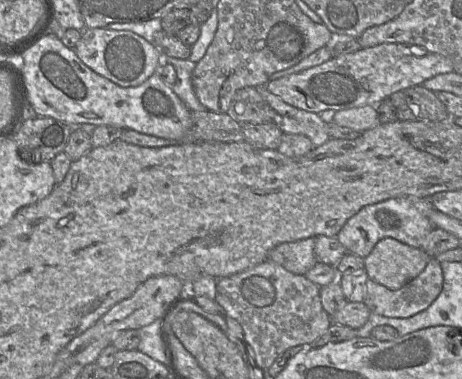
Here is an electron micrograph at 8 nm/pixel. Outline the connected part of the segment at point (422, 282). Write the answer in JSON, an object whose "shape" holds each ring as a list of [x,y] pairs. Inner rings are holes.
{"shape":[[[431,258],[425,269],[398,290],[391,290],[372,279],[368,279],[363,302],[371,312],[394,318],[408,318],[427,309],[439,296],[443,288],[442,266],[436,258]]]}

